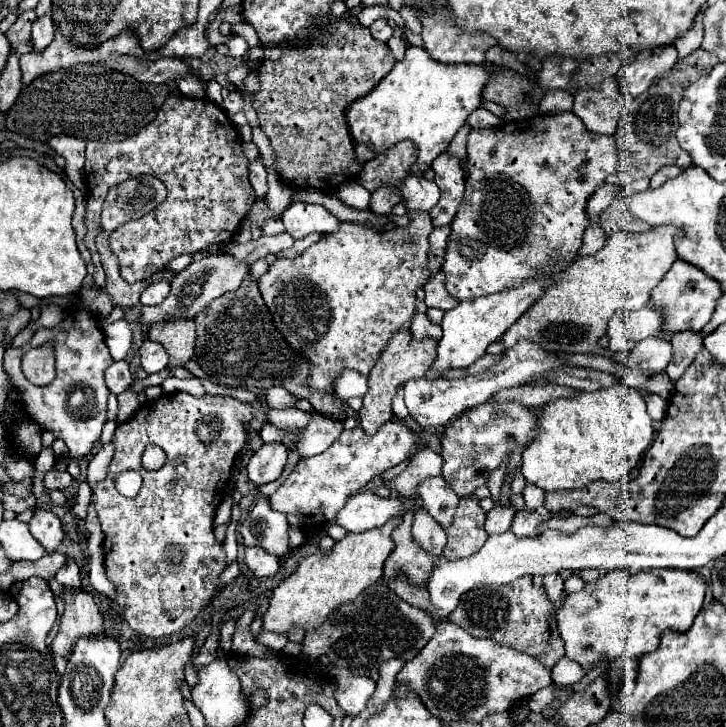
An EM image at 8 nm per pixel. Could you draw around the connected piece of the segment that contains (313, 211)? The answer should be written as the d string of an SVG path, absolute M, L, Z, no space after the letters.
M291 203L283 215L281 215L283 223L285 223L285 231L293 237L293 239L303 239L309 233L335 233L339 231L341 221L327 211L323 205L311 205L311 203Z

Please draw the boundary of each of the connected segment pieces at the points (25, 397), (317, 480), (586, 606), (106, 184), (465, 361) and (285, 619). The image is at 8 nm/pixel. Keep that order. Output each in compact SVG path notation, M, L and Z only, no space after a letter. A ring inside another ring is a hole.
M83 309L71 313L53 329L43 329L43 327L37 329L27 345L19 349L7 347L5 351L5 371L11 375L19 391L19 397L27 407L27 413L43 431L53 431L57 439L65 441L71 459L89 455L93 447L99 443L101 429L107 421L107 397L109 397L109 389L105 387L103 373L111 363L113 359L109 355L97 319ZM49 341L53 341L57 375L49 385L37 387L25 379L21 371L21 357L27 349L41 347Z
M399 421L385 423L375 435L365 435L361 427L343 431L339 439L319 455L301 459L287 481L269 497L275 511L287 517L287 523L295 529L307 525L321 525L335 519L335 513L345 505L347 497L355 495L373 477L395 467L403 459L415 455L425 447L423 433L409 429Z
M615 569L601 577L599 581L587 583L579 593L567 593L561 611L557 613L557 629L561 639L565 641L567 657L577 661L583 669L591 669L599 661L613 661L617 657L623 659L639 659L659 645L659 635L663 631L679 631L685 633L697 613L701 611L705 597L705 581L695 571L677 571L677 569L647 569L639 573L631 573L627 569Z
M171 95L155 121L137 135L119 143L87 141L85 183L87 183L87 235L85 245L93 255L95 283L103 287L103 267L95 239L101 233L101 209L111 185L129 177L153 175L167 187L167 199L151 213L115 229L109 247L119 259L121 275L127 283L143 281L161 271L167 261L183 253L199 253L211 245L223 245L233 239L247 217L255 191L247 179L249 161L241 149L237 127L225 111L209 99L189 99Z
M541 275L515 289L505 289L495 295L477 297L475 301L461 301L457 307L447 311L441 321L443 337L439 339L439 345L437 345L437 359L433 361L431 369L427 371L427 377L429 379L445 377L445 373L449 369L465 369L473 361L483 357L487 345L497 341L527 311L527 307L531 307L533 301L539 299L539 295L543 293L543 289L545 289L547 281L551 281L551 277L553 275Z
M401 515L387 521L387 525L365 533L347 533L341 541L335 543L329 555L317 551L303 559L295 573L275 587L269 599L269 609L263 615L263 631L287 635L297 625L305 631L315 629L339 605L353 601L363 589L377 583L383 577L383 563L393 547L391 531L399 525L399 519Z

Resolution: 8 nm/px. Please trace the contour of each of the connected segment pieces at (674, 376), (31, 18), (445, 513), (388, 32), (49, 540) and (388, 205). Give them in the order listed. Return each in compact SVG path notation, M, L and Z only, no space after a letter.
M683 331L671 339L671 345L673 345L673 355L665 373L669 375L671 381L677 381L695 359L695 353L703 349L703 337L693 331Z
M25 11L17 17L17 21L11 25L11 29L5 33L5 37L9 39L11 47L15 49L15 53L23 55L23 53L31 53L31 25L35 23L37 15L35 11Z
M439 475L423 481L419 485L419 497L431 517L435 517L435 521L439 521L443 529L449 529L451 519L455 517L455 509L459 505L459 495L451 487L447 487L445 479Z
M377 19L377 21L369 27L369 31L371 31L371 35L373 35L377 41L383 41L383 43L393 35L393 29L391 29L391 25L387 23L387 19Z
M35 509L35 517L31 519L29 529L31 529L33 537L45 547L47 553L53 553L65 537L65 533L61 529L61 521L57 519L55 513L51 513L47 509Z
M383 185L383 187L379 187L377 191L371 193L369 209L377 215L389 215L399 201L401 201L399 189L393 187L393 185Z

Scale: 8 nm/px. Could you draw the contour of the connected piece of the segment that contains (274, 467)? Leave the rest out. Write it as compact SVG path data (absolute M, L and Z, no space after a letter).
M263 445L259 451L253 453L253 457L247 463L249 481L255 485L263 485L269 481L275 481L287 461L287 449L283 445Z

